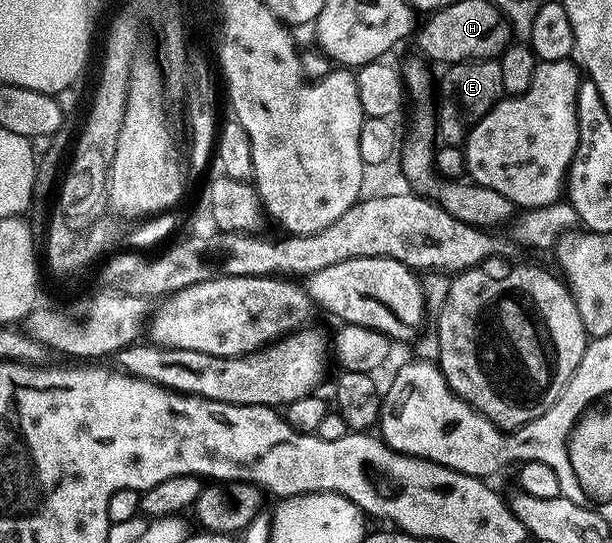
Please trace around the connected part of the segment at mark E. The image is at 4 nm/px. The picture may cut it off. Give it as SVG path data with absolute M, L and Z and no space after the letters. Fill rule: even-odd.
M485 60L482 62L457 62L449 65L444 74L444 83L439 83L438 113L436 128L438 138L443 145L457 148L465 145L470 129L469 124L488 115L488 111L501 101L502 68L499 61ZM464 122L468 122L467 124Z

